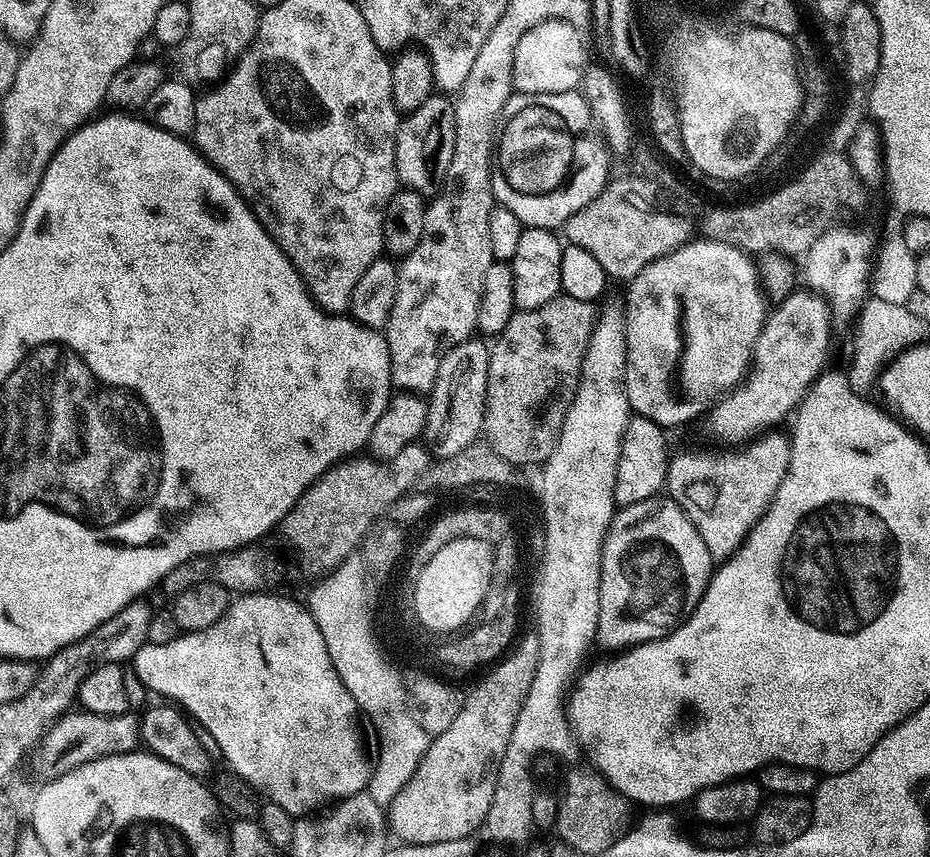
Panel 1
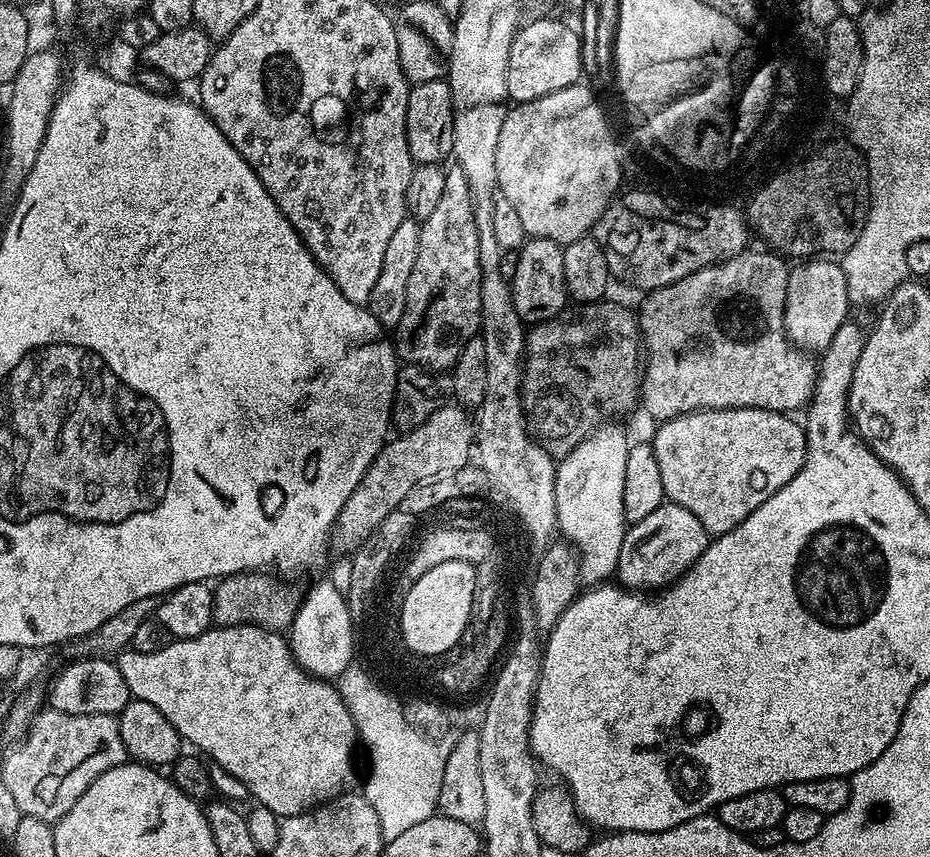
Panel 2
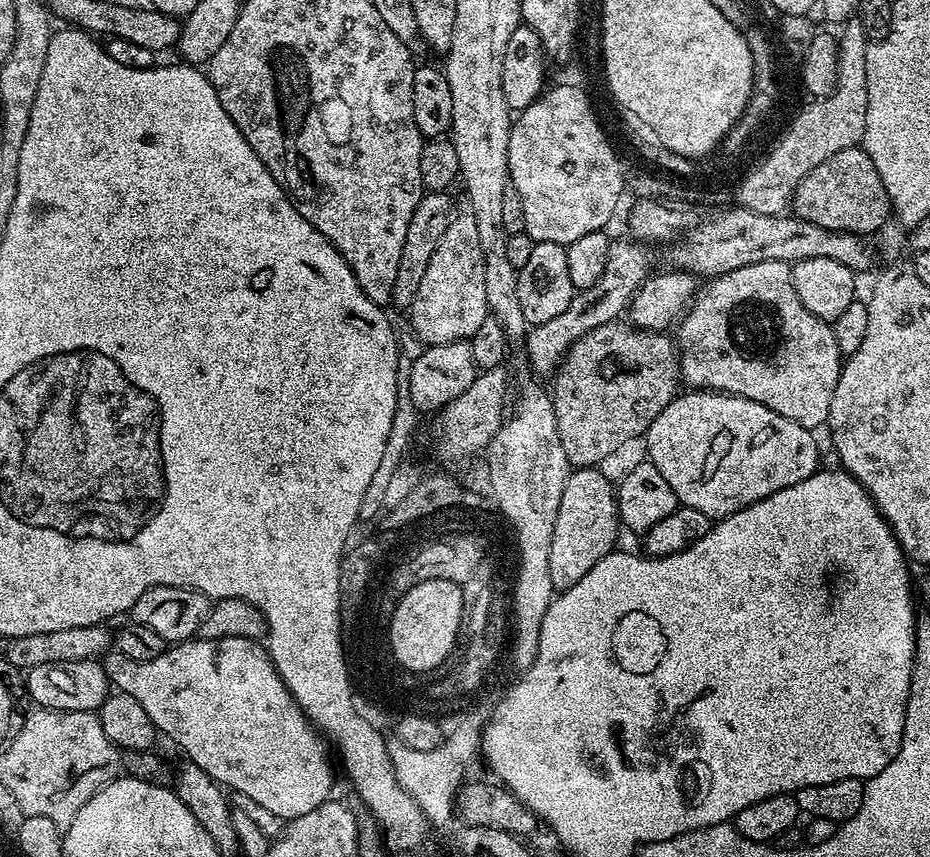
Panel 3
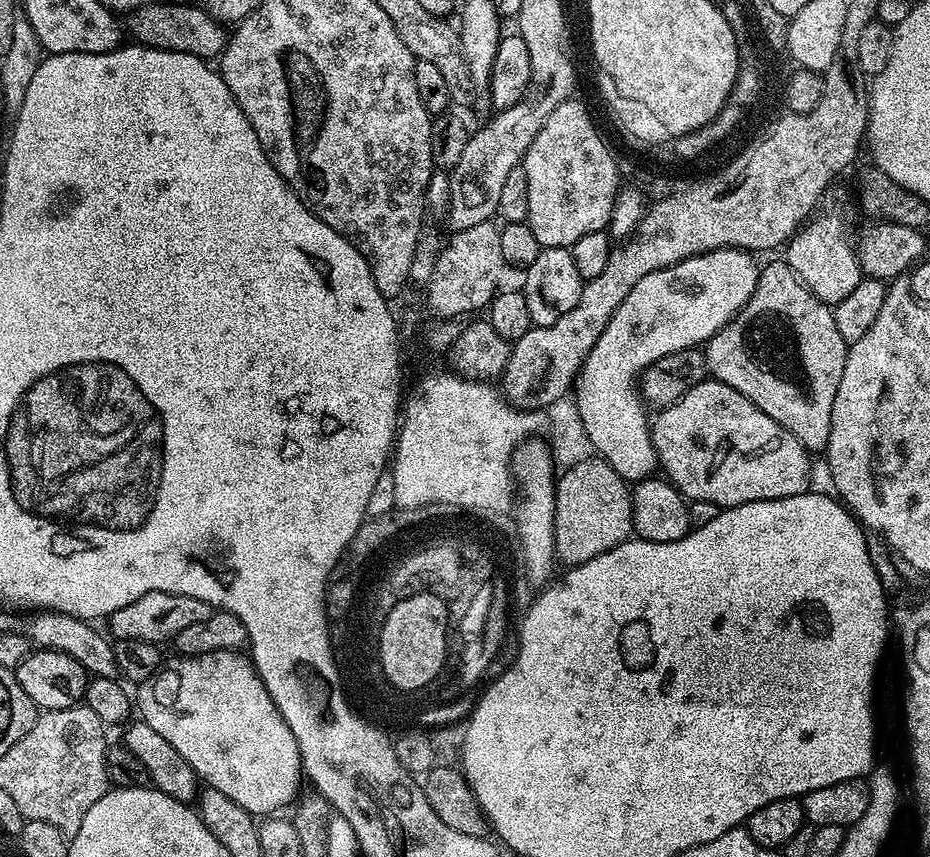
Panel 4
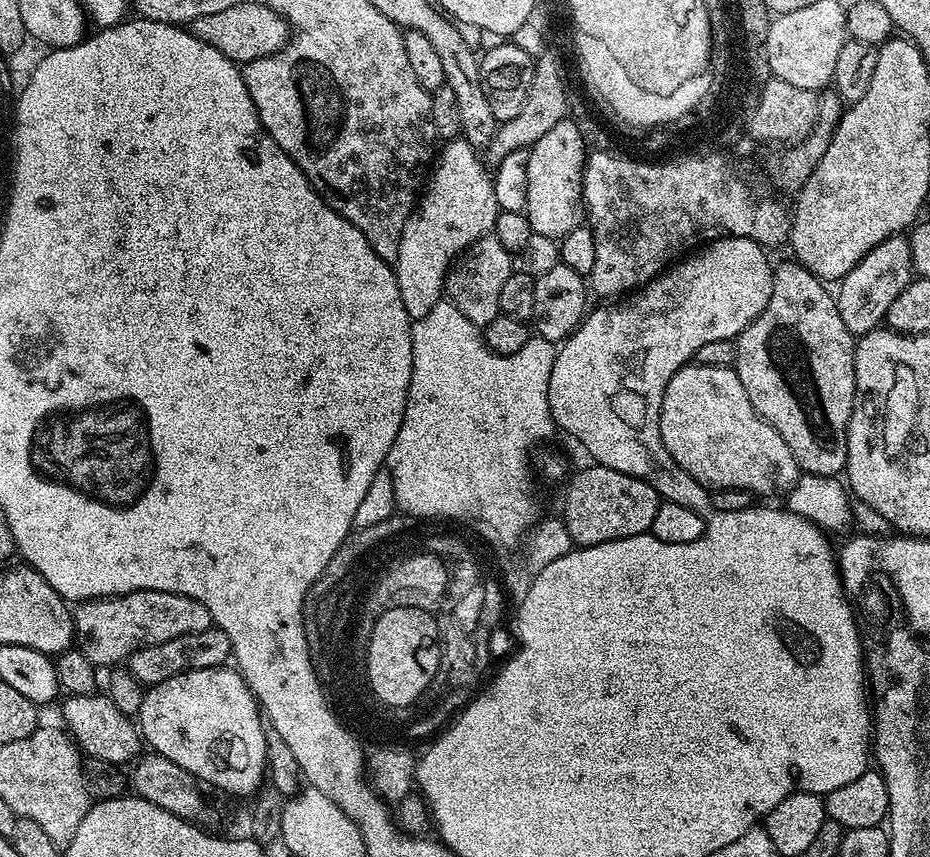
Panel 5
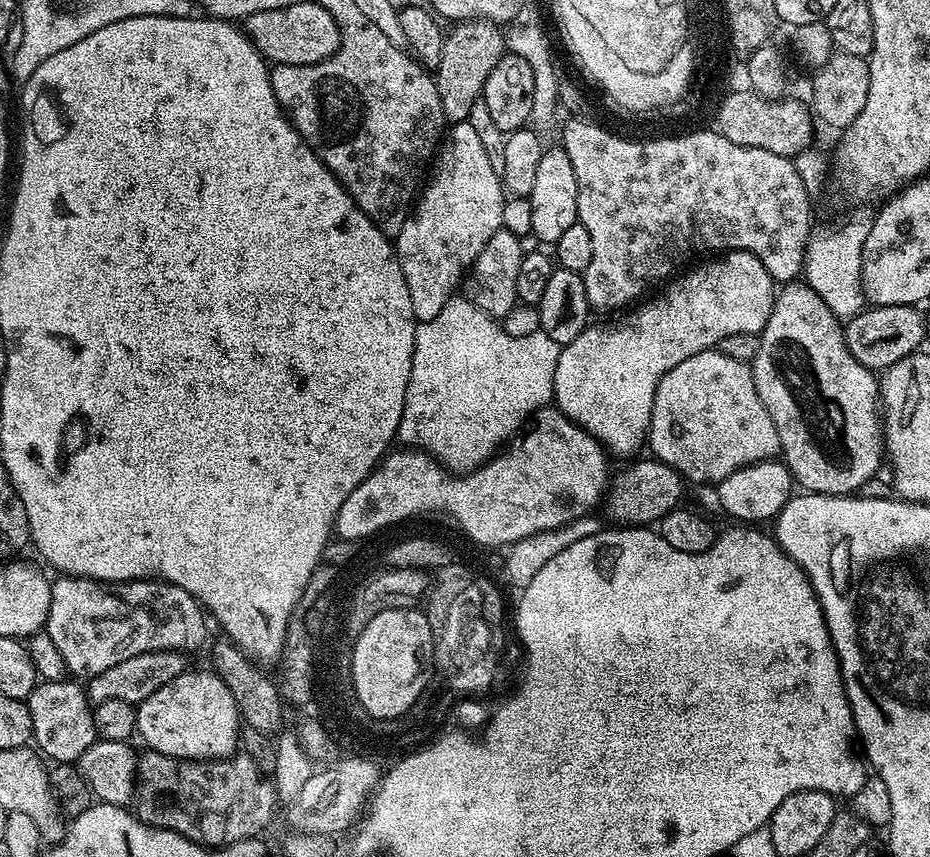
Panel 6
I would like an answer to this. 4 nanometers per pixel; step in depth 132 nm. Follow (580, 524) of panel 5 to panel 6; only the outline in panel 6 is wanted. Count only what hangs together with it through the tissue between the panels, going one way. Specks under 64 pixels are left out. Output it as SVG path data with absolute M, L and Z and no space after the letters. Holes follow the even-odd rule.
M647 458L648 460L640 460L637 459L635 462L637 464L632 464L629 466L625 472L620 472L617 474L615 473L614 479L611 481L610 487L607 489L606 492L606 505L608 504L608 516L610 519L609 521L615 522L617 525L620 526L652 526L655 525L658 521L661 520L663 516L666 514L670 514L670 510L674 510L675 508L681 507L682 501L680 500L684 496L684 487L686 487L686 481L683 476L680 475L679 472L675 472L671 466L668 464L664 464L661 460L657 460L655 458Z

